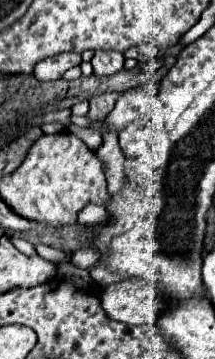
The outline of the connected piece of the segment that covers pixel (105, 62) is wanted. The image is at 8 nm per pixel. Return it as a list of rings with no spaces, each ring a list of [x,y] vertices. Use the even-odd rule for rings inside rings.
[[[96,51],[90,63],[94,75],[112,75],[124,67],[124,55],[120,51]]]

